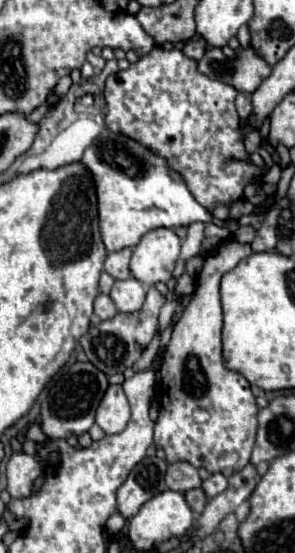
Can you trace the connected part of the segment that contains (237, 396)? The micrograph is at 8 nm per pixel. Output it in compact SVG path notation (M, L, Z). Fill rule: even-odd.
M225 240L217 246L215 254L205 256L193 298L173 326L159 370L161 408L155 422L155 446L165 450L169 462L191 462L195 468L205 468L211 474L221 472L223 476L231 476L241 470L251 458L257 430L257 406L249 382L239 372L233 372L223 364L219 280L225 272L233 270L237 262L251 254L253 250L249 244ZM195 408L205 408L211 414L207 424L197 424L193 420Z

